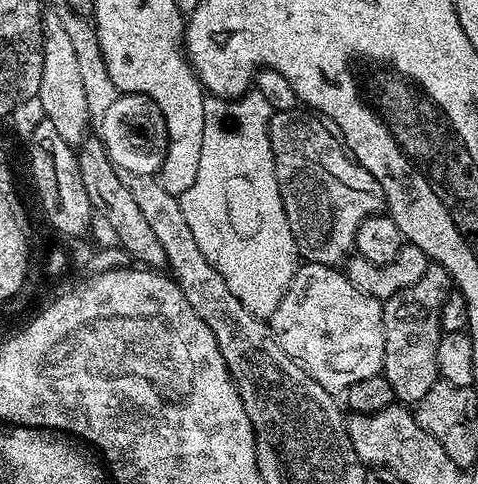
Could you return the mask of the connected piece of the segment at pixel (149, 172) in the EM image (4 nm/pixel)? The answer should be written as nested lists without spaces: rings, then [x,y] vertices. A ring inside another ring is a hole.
[[[140,93],[120,94],[98,120],[97,127],[100,140],[116,169],[152,177],[164,165],[168,149],[167,124],[156,101],[148,96]]]

